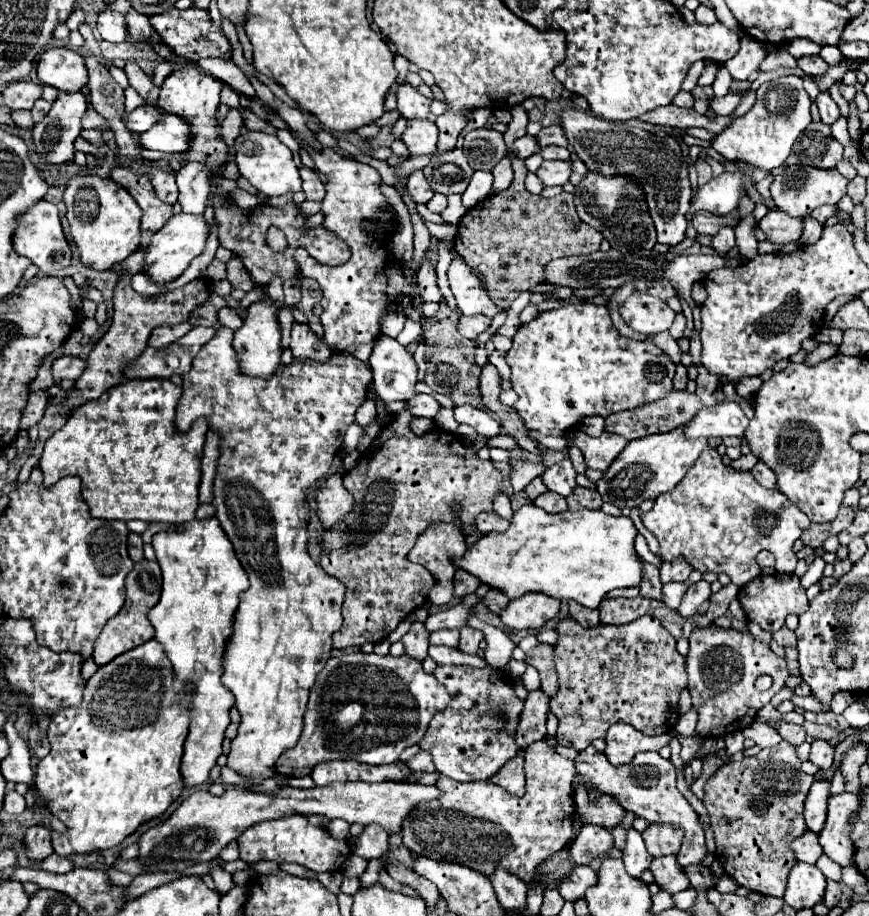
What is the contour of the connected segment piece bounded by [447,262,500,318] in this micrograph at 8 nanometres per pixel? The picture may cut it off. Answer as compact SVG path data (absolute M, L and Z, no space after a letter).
M451 264L447 271L450 290L458 302L458 308L466 316L484 314L488 318L494 318L500 308L492 302L488 292L484 290L484 284L478 276L470 274L465 264Z

